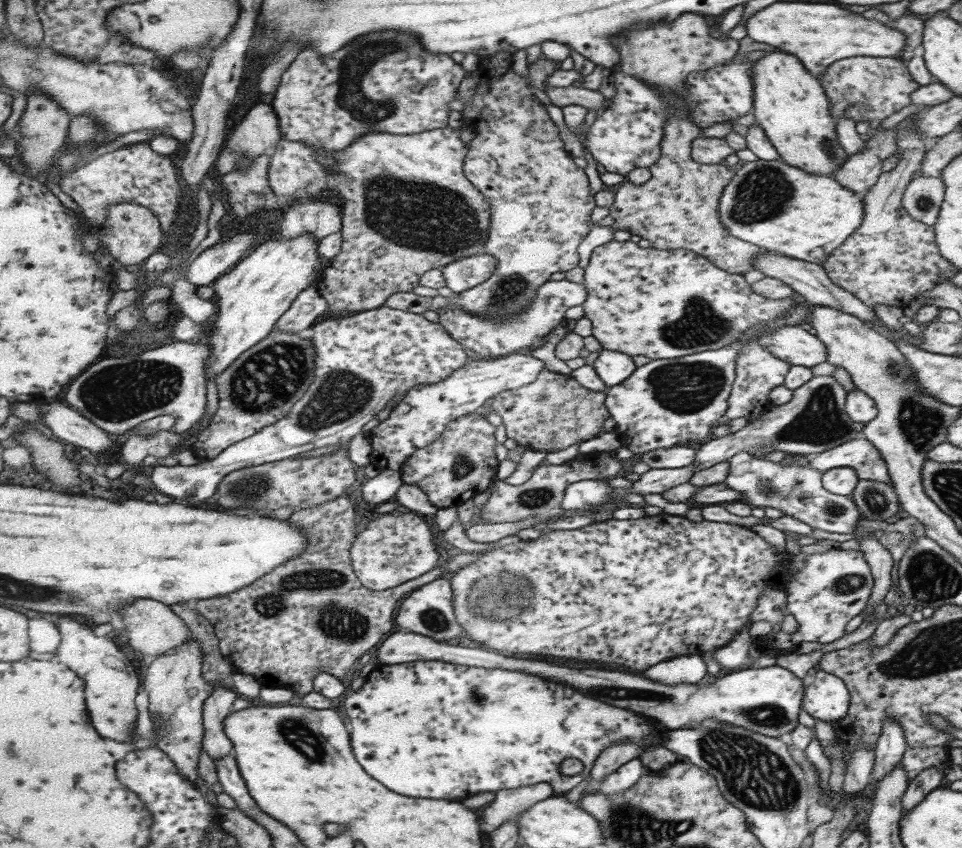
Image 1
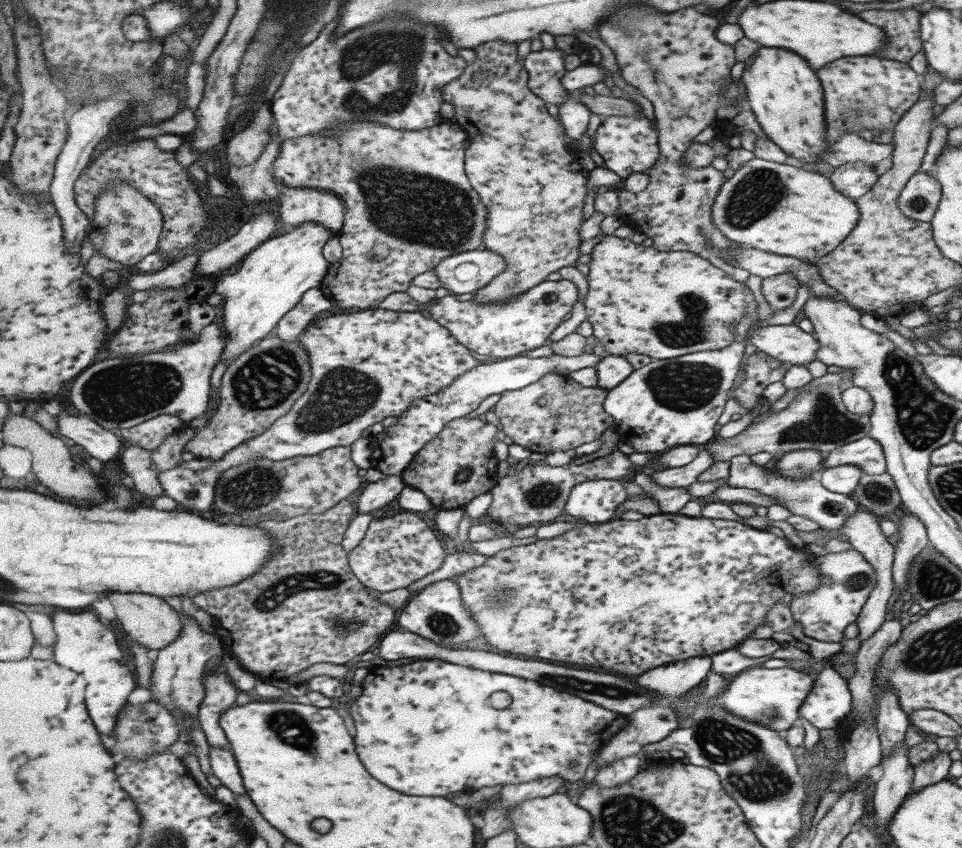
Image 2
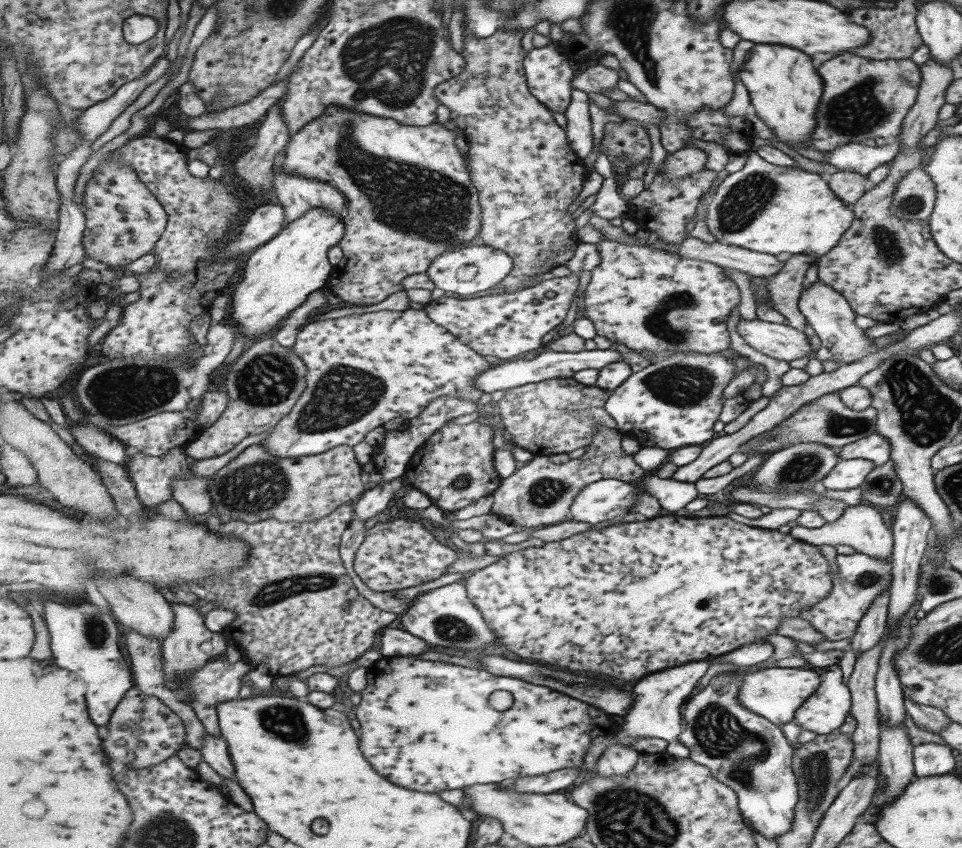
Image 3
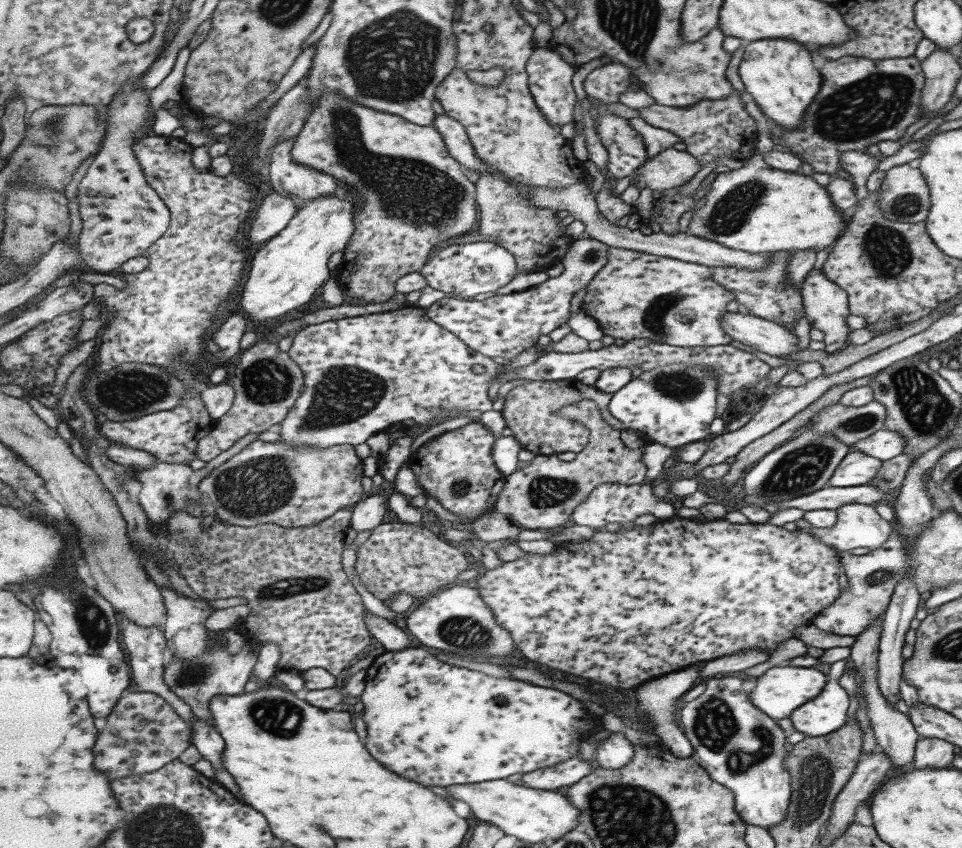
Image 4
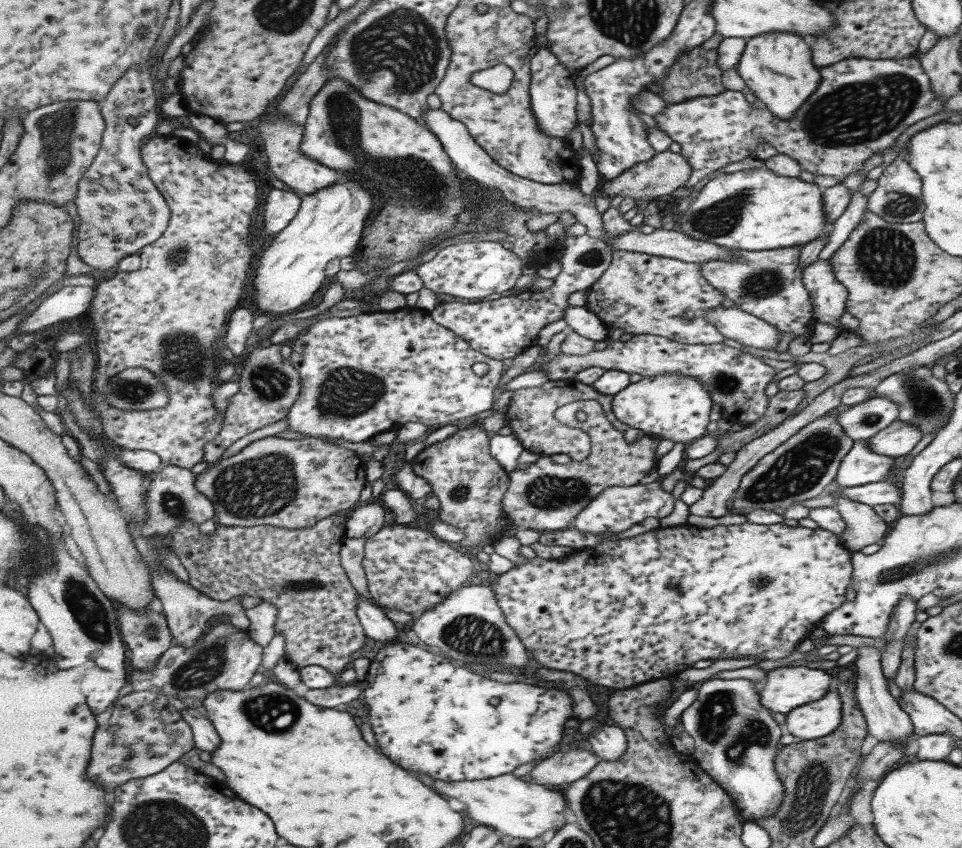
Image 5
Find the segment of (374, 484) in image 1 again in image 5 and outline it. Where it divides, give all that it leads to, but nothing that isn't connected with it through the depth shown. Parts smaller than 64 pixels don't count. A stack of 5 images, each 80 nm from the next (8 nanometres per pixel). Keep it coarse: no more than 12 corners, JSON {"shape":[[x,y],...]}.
{"shape":[[379,504],[349,512],[348,538],[368,539],[385,523]]}

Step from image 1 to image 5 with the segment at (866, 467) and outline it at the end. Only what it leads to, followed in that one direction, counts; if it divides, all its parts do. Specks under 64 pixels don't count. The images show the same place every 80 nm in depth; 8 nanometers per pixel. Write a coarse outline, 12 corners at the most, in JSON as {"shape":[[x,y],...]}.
{"shape":[[893,421],[867,446],[903,456],[920,440],[919,428]]}

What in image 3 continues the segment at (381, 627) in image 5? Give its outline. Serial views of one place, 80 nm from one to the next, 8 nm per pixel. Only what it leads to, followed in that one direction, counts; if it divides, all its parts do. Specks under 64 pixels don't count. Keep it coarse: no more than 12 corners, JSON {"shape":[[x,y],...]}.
{"shape":[[396,627],[380,632],[383,654],[429,650],[425,640]]}

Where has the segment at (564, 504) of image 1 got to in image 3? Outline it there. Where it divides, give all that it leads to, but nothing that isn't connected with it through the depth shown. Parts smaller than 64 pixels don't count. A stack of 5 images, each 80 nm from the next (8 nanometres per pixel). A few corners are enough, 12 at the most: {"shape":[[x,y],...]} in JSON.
{"shape":[[617,479],[591,482],[568,518],[599,524],[624,517],[642,492]]}

